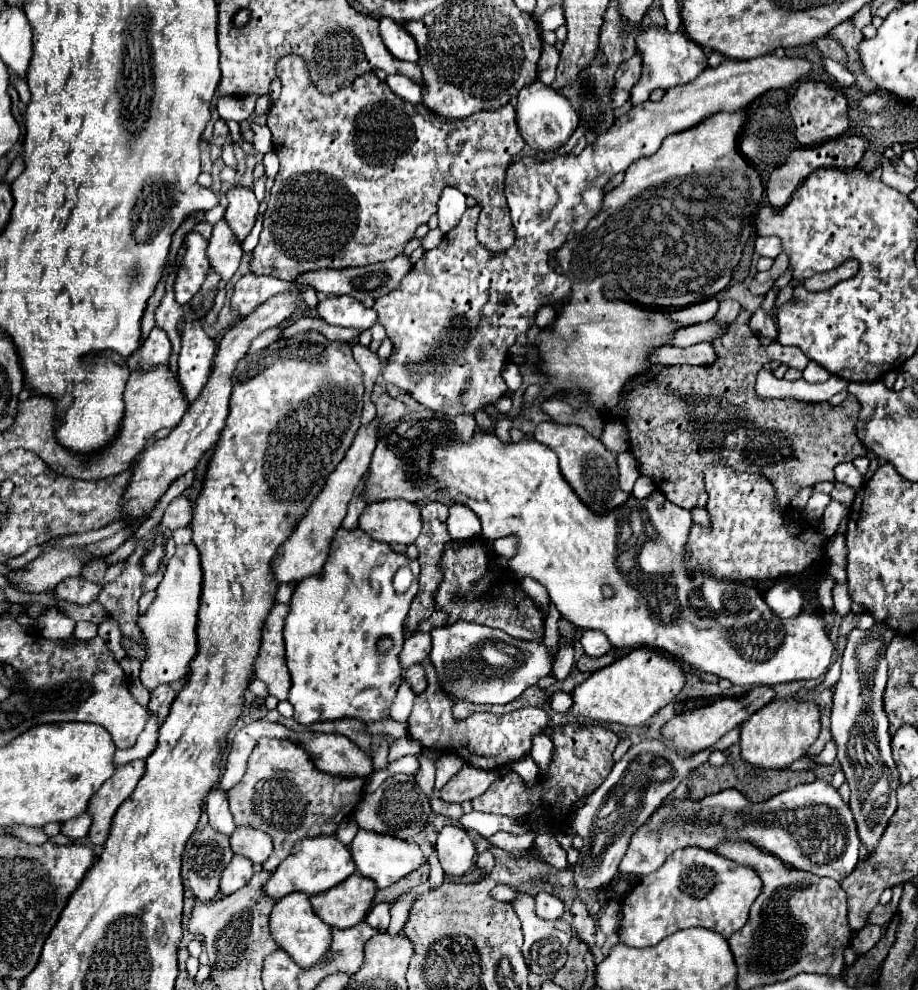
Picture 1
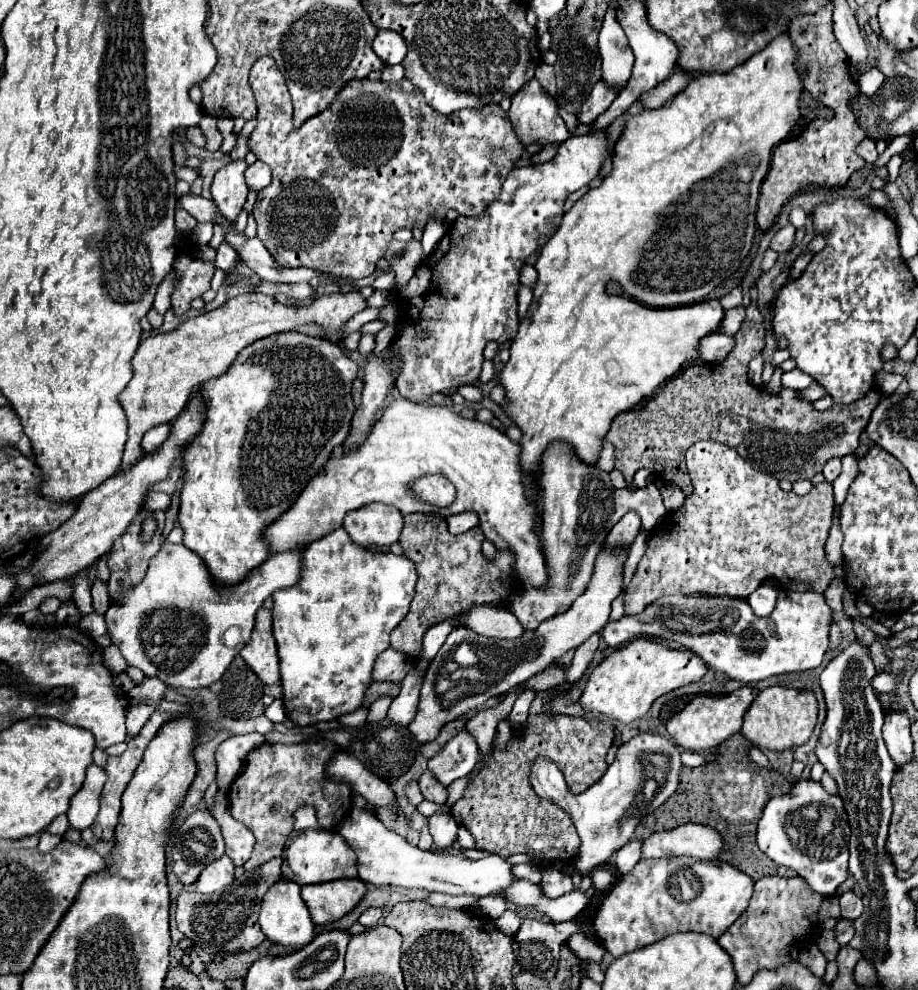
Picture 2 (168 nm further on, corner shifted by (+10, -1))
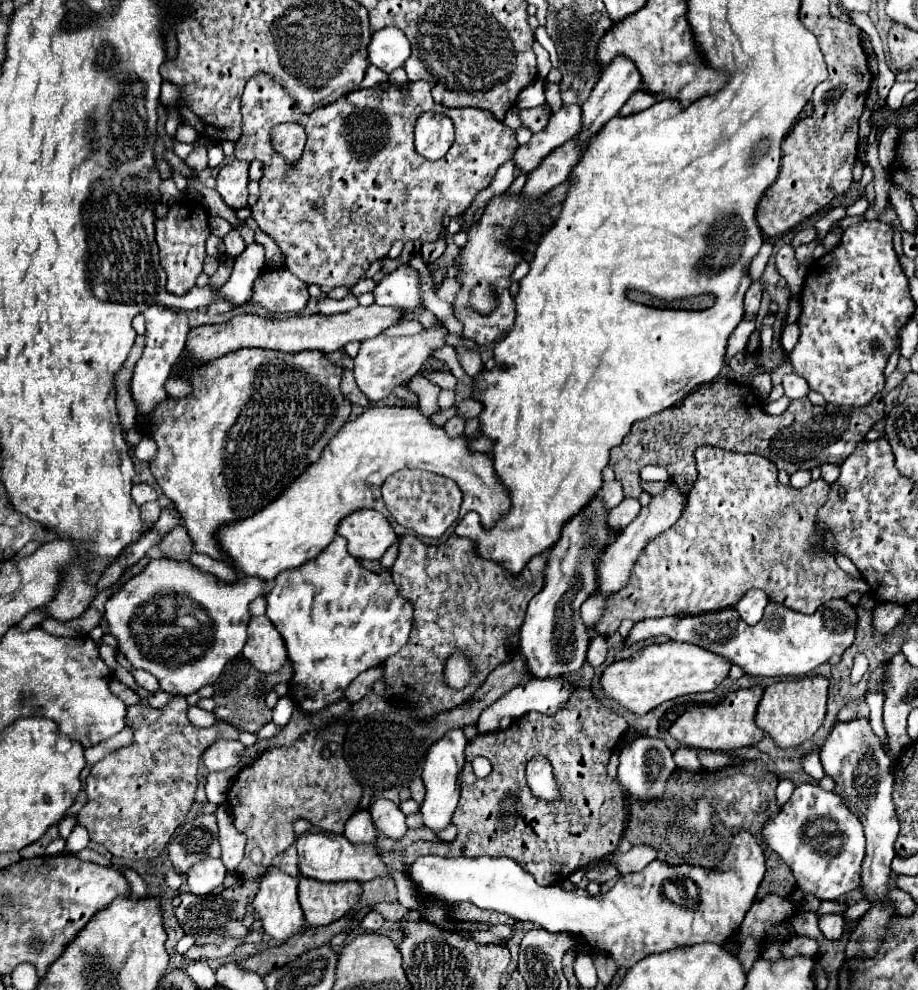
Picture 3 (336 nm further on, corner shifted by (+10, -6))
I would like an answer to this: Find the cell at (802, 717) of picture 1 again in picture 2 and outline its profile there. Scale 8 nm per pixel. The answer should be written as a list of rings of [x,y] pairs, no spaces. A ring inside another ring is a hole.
[[[774,685],[758,693],[754,703],[746,711],[742,735],[748,741],[752,741],[754,747],[782,751],[796,745],[804,745],[816,727],[816,719],[818,719],[818,701],[812,691]]]

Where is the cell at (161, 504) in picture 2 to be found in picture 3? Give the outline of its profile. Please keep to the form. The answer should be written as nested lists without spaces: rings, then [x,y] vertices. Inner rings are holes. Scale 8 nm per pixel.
[[[134,484],[134,486],[132,486],[132,498],[134,498],[134,502],[136,502],[138,506],[142,506],[142,504],[146,504],[146,502],[158,500],[158,494],[156,494],[156,490],[150,488],[148,484]]]

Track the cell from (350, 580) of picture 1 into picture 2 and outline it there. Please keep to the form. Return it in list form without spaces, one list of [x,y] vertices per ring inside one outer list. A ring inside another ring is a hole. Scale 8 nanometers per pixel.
[[[342,527],[306,547],[302,553],[300,581],[272,595],[272,621],[280,657],[284,705],[294,723],[312,725],[318,721],[330,721],[352,713],[362,705],[364,691],[372,683],[370,675],[374,661],[390,647],[392,629],[398,627],[404,615],[408,615],[414,585],[416,569],[406,557],[394,553],[372,553],[358,547]]]

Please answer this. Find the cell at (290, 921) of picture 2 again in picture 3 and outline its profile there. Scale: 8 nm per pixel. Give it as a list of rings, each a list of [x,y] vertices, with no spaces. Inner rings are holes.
[[[272,868],[260,882],[260,890],[254,898],[254,910],[258,912],[260,916],[260,922],[262,922],[262,930],[278,940],[278,942],[286,942],[288,938],[292,938],[294,934],[298,934],[304,926],[304,912],[300,908],[300,902],[298,902],[298,882],[300,878],[296,876],[288,876],[276,868]]]

